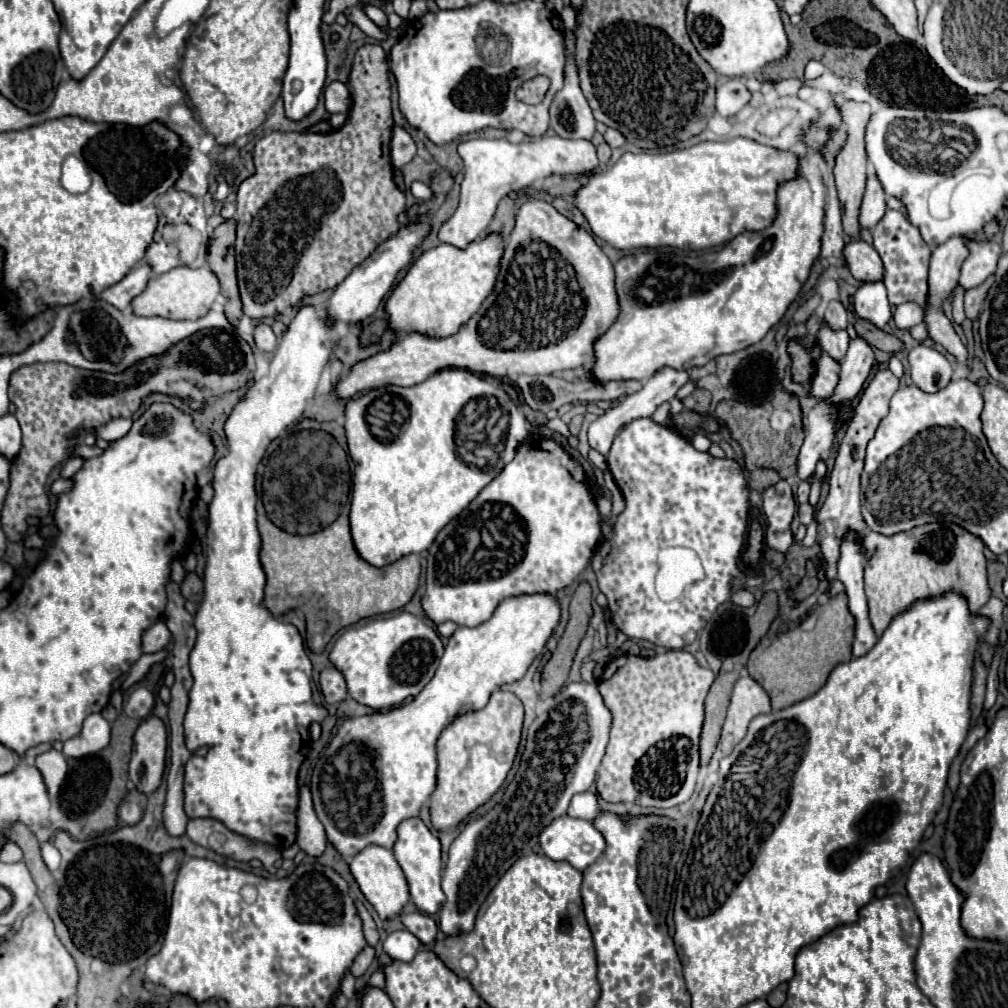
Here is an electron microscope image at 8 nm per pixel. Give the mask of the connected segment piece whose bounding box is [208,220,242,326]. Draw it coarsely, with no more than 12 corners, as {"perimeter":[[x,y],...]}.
{"perimeter":[[236,220],[222,222],[208,264],[226,296],[226,318],[238,326],[242,302],[236,280]]}

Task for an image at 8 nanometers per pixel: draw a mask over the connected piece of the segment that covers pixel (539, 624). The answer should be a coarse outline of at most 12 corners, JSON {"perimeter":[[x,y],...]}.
{"perimeter":[[514,596],[460,626],[408,704],[346,718],[310,774],[326,838],[392,848],[436,740],[524,676],[560,620]]}

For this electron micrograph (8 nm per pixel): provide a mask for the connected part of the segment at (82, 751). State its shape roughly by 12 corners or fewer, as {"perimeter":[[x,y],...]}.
{"perimeter":[[90,714],[78,736],[64,742],[72,758],[100,752],[110,742],[110,724]]}

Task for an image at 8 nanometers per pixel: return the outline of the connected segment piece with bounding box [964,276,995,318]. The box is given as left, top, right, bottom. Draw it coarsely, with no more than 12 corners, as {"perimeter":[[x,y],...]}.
{"perimeter":[[994,276],[984,284],[966,290],[964,310],[968,318],[978,318],[986,292]]}

